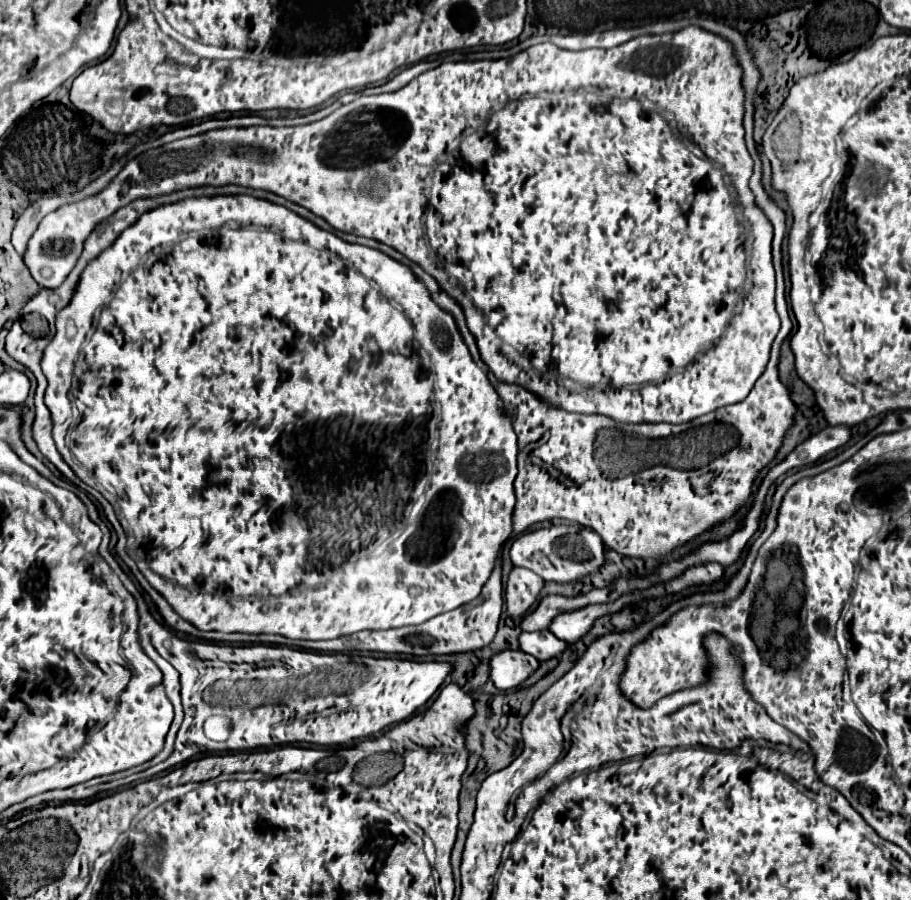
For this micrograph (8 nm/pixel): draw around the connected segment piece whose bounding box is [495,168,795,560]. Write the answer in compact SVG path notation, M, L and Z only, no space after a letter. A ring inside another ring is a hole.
M761 168L755 172L755 178L757 182L751 188L755 204L773 224L773 266L777 274L775 306L781 328L771 346L765 372L759 376L753 392L749 392L741 404L717 408L717 412L677 426L647 422L619 424L609 416L565 412L543 402L537 394L519 384L495 382L507 412L511 414L515 410L515 432L519 438L513 536L521 534L531 524L563 518L595 530L603 542L619 554L647 560L669 554L717 522L733 516L735 510L747 502L753 480L759 470L773 460L785 436L785 428L793 424L795 414L795 404L789 400L789 392L785 392L777 376L779 346L791 332L781 268L785 214L761 188ZM603 430L615 430L615 434L607 438ZM701 474L713 474L705 494L697 494L693 486L693 478L701 478Z

